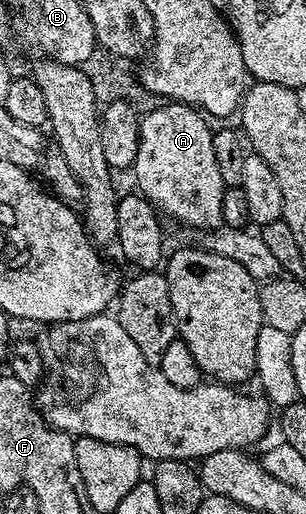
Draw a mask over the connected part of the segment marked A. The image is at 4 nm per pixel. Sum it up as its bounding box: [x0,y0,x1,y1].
[132,102,227,234]

